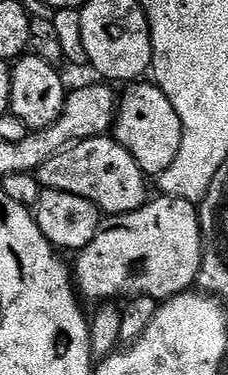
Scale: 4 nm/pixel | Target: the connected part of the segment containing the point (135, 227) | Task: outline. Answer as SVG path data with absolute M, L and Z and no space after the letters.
M158 195L156 199L150 199L134 212L106 215L95 238L91 238L89 245L76 253L75 287L86 301L113 302L121 298L117 296L149 296L152 300L164 302L181 292L190 291L196 285L201 269L201 217L198 205L170 196Z

